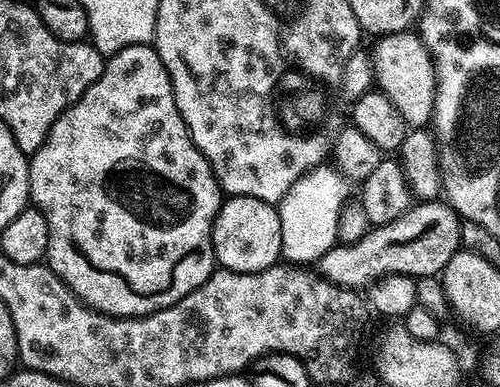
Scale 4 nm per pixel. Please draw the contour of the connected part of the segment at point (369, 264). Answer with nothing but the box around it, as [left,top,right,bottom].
[317,200,461,291]

